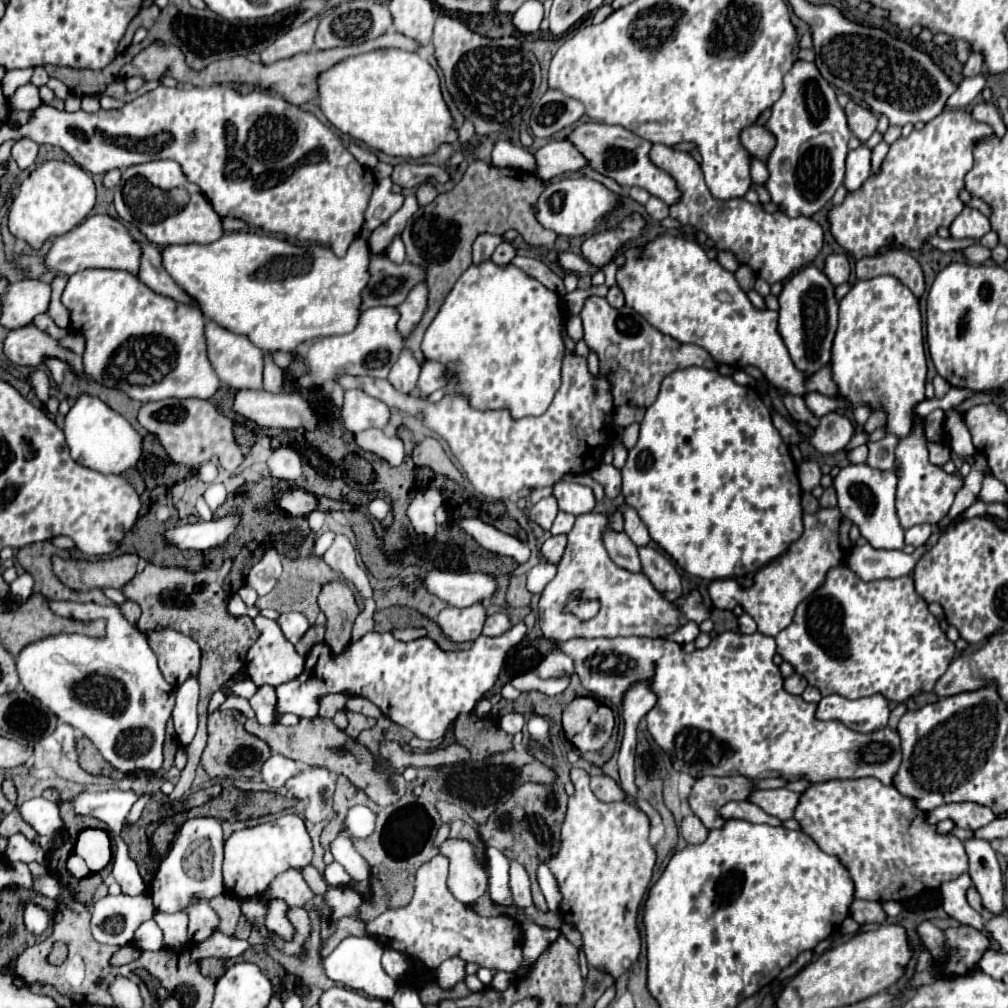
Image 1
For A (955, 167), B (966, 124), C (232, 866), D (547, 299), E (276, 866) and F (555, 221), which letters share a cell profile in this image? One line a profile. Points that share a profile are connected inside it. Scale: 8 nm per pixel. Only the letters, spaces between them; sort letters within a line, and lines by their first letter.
A B
C E
D
F

